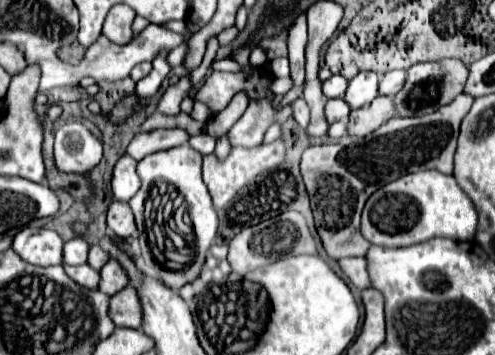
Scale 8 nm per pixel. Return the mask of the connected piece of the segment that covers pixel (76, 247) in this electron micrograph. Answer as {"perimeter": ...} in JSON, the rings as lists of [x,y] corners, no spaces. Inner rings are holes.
{"perimeter":[[[76,236],[76,238],[68,240],[64,244],[66,264],[84,264],[84,262],[88,262],[88,250],[90,250],[90,244],[82,236]]]}

